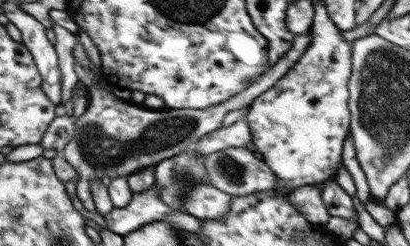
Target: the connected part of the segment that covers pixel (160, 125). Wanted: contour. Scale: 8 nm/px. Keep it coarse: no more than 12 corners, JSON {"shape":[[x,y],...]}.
{"shape":[[310,32],[238,95],[207,109],[155,110],[102,89],[90,100],[62,149],[94,210],[92,178],[128,176],[192,151],[290,75]]}

